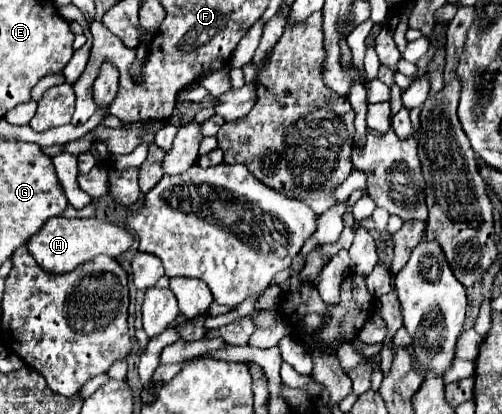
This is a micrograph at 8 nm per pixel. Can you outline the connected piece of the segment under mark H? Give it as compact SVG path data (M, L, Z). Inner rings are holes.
M56 216L44 222L44 226L28 238L26 248L40 264L42 270L50 274L66 274L72 272L76 266L92 260L98 254L106 254L110 258L118 258L132 246L134 238L128 234L126 228L116 226L112 222L104 222L100 218L64 218Z

